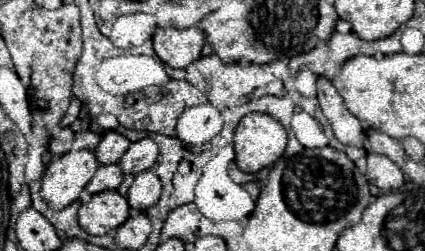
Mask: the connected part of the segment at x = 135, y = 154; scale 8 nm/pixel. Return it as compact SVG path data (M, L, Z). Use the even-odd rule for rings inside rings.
M146 136L146 138L140 138L130 144L130 148L124 154L120 164L126 172L138 174L138 172L150 170L156 164L158 156L160 156L160 146L150 136Z

